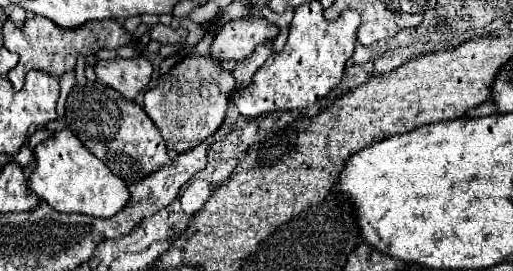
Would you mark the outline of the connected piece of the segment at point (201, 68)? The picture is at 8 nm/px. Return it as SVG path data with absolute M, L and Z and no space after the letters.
M187 55L159 83L145 93L145 113L159 127L161 137L171 151L181 153L189 147L197 147L201 139L207 139L221 127L227 109L227 97L233 89L233 75L223 71L213 59Z

